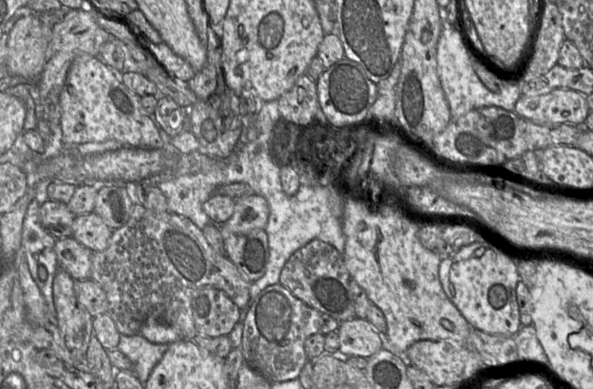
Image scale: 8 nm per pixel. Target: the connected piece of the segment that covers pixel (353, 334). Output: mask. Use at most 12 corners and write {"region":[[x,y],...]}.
{"region":[[366,319],[337,329],[339,352],[369,358],[382,335]]}

